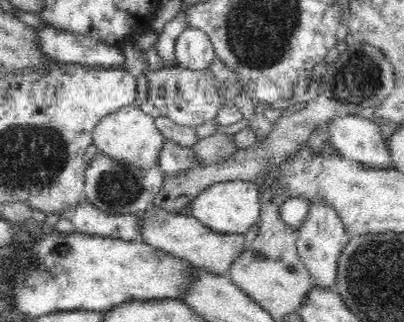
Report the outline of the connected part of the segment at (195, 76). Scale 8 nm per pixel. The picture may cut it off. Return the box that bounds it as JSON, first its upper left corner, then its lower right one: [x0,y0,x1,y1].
[145,66,222,129]

